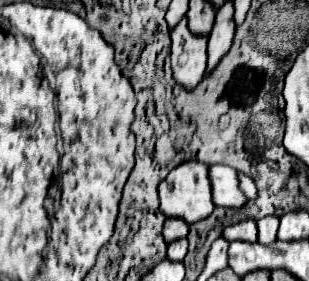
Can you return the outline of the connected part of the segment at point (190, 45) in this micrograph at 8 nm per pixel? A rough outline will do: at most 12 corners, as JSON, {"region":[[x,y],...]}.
{"region":[[184,16],[170,32],[174,80],[194,88],[206,72],[206,36]]}

